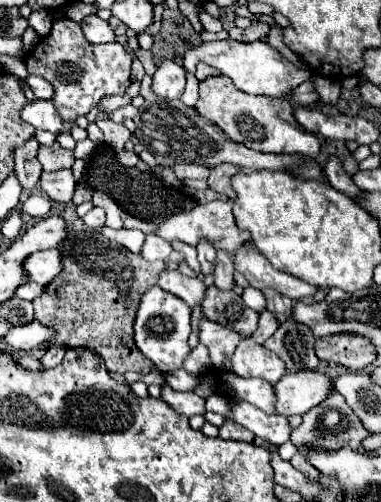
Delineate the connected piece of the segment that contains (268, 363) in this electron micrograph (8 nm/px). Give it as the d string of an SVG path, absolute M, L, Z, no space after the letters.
M248 337L240 341L232 355L232 371L240 377L262 377L274 385L286 375L286 365L276 353Z

